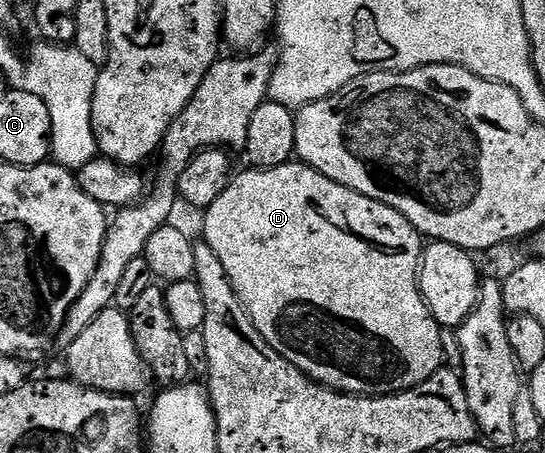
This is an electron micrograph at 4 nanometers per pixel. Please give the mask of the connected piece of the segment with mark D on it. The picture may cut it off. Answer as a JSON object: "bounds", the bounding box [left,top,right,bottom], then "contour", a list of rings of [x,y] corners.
{"bounds":[202,163,445,397],"contour":[[[302,163],[278,165],[272,169],[247,167],[244,173],[236,172],[232,176],[229,187],[202,214],[202,240],[221,259],[221,267],[225,267],[225,275],[233,283],[235,293],[241,299],[245,311],[253,319],[257,331],[265,335],[265,343],[273,347],[289,363],[293,363],[307,377],[312,377],[320,385],[329,389],[338,389],[341,393],[354,393],[377,397],[393,393],[406,393],[408,389],[416,389],[425,383],[444,364],[445,350],[441,347],[441,326],[435,322],[435,316],[429,311],[423,293],[419,290],[419,262],[423,260],[425,248],[424,238],[393,207],[385,203],[377,203],[377,199],[369,199]]]}

